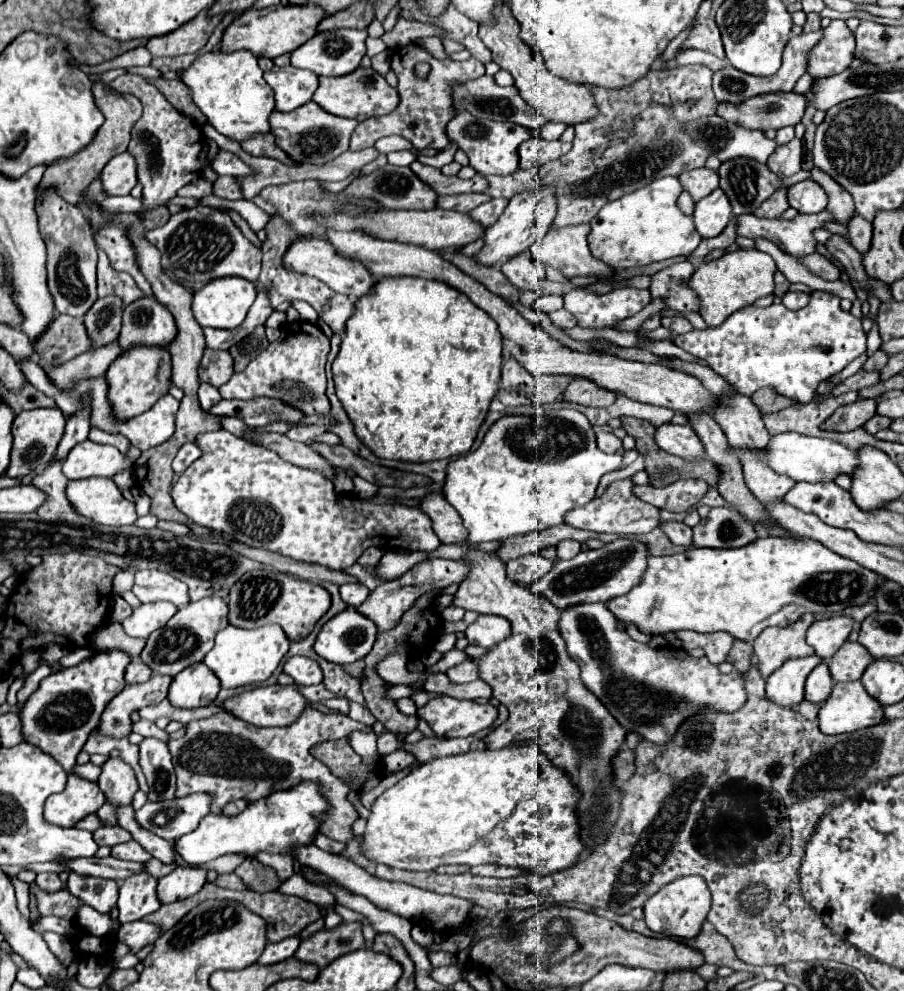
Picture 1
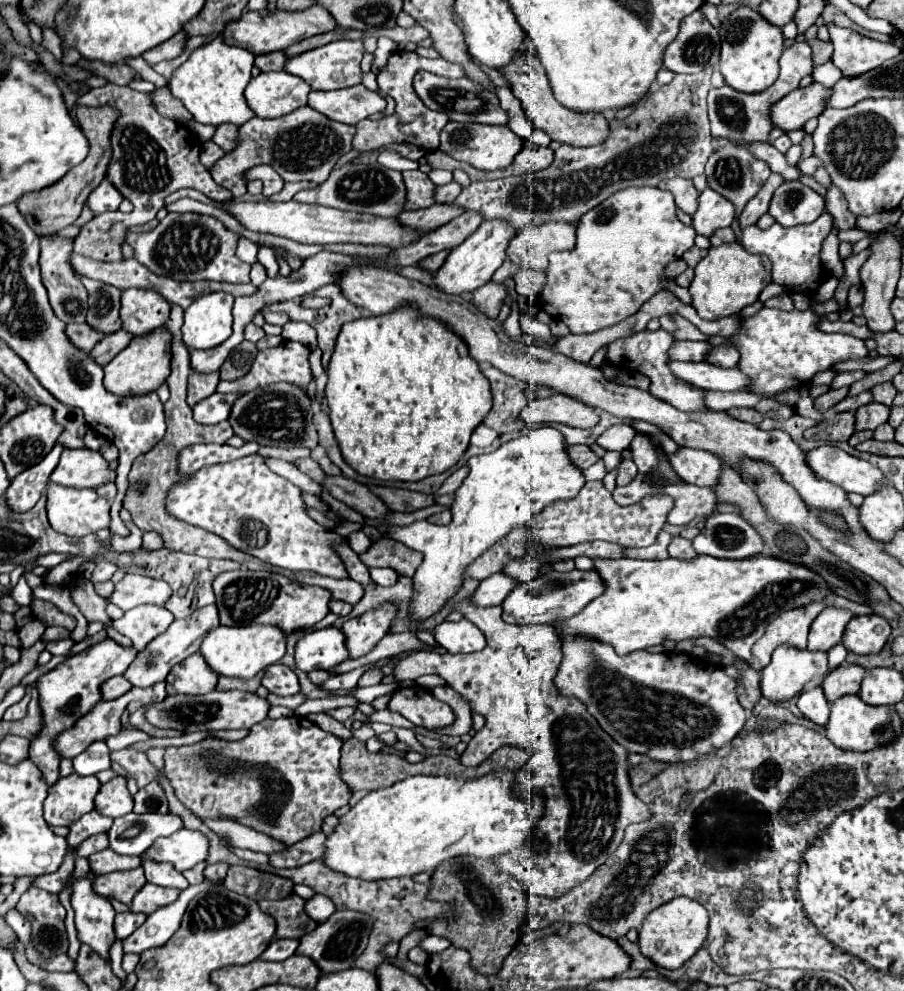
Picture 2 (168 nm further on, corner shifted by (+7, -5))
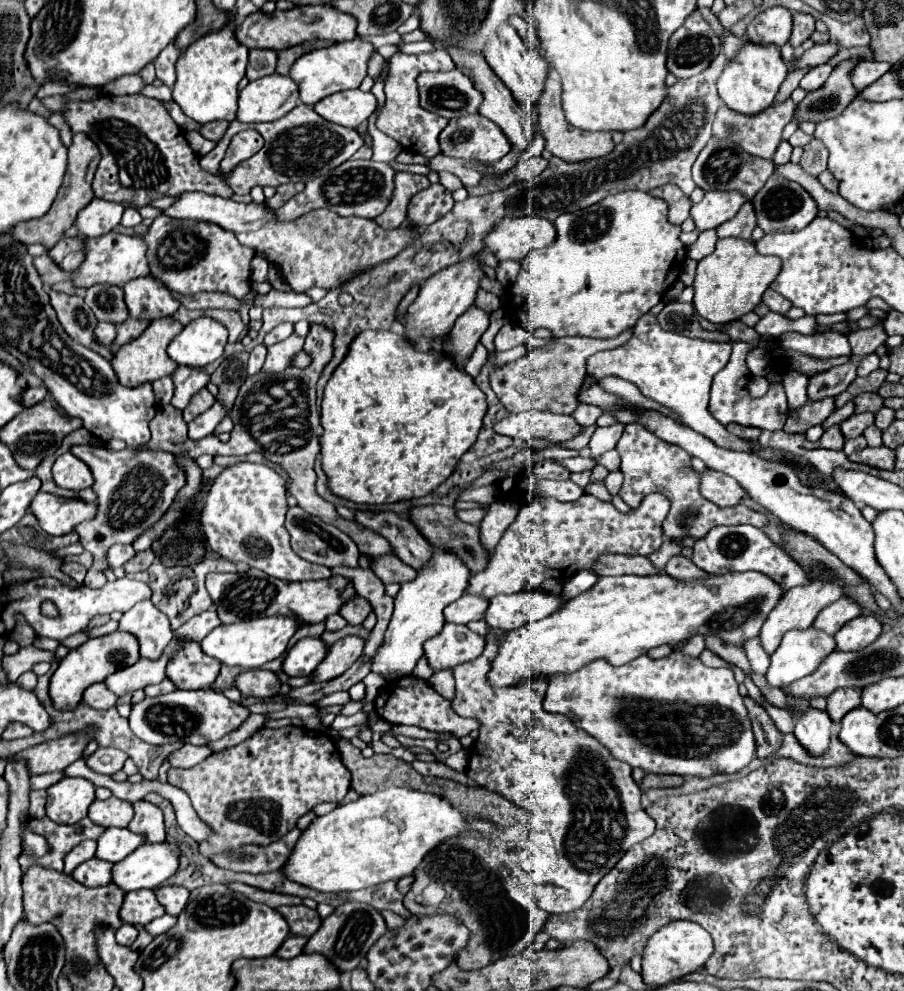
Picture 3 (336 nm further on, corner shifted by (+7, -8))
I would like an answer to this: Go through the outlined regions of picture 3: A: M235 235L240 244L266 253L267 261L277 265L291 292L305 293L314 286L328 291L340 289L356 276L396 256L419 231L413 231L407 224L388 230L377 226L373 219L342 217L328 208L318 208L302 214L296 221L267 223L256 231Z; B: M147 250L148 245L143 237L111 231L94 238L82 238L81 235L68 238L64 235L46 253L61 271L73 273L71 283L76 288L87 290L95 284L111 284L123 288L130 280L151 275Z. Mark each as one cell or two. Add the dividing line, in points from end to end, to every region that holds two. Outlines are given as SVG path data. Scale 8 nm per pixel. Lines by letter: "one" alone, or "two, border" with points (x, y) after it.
A: one
B: two, border (82, 238), (80, 240), (80, 250), (83, 253), (83, 257), (73, 272)

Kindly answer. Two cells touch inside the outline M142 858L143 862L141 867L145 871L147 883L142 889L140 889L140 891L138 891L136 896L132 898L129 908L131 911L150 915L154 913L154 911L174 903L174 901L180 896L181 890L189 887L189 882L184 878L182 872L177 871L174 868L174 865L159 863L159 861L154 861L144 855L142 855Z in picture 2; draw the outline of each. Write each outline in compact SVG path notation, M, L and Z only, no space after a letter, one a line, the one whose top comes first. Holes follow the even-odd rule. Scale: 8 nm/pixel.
M142 855L142 868L145 871L147 882L160 885L161 887L174 887L176 889L187 889L189 882L184 878L182 872L177 871L174 865L159 863Z
M147 882L132 898L129 908L131 911L150 915L160 908L170 905L178 899L181 889L161 887Z

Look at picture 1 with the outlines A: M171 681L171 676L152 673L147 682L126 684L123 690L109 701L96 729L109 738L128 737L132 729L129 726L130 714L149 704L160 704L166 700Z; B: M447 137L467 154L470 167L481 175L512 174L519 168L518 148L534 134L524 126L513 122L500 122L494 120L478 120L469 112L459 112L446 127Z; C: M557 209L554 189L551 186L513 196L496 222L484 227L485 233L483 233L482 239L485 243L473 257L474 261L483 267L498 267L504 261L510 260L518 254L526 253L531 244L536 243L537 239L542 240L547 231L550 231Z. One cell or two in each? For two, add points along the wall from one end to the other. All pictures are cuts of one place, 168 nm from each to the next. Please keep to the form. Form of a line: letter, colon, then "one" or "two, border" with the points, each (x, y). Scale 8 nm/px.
A: one
B: one
C: one

